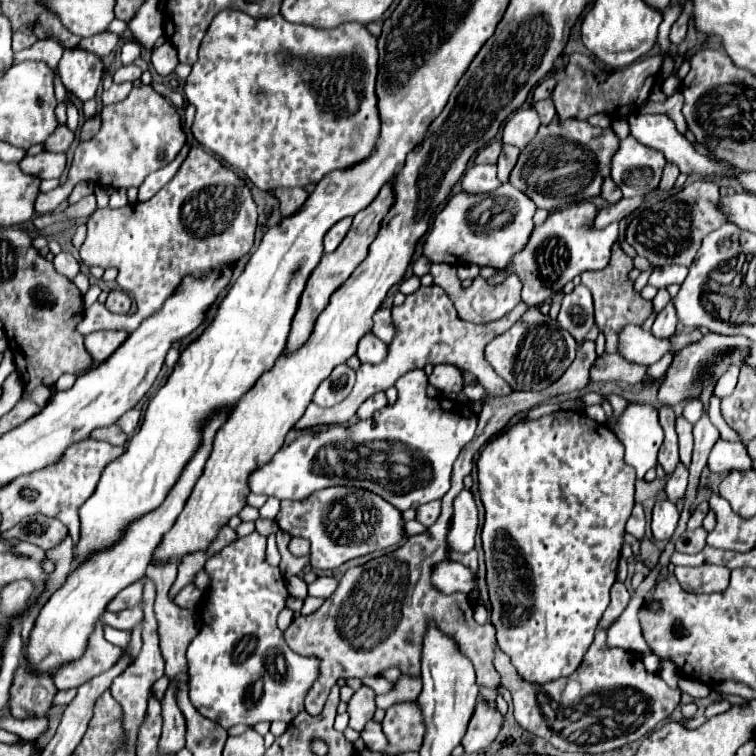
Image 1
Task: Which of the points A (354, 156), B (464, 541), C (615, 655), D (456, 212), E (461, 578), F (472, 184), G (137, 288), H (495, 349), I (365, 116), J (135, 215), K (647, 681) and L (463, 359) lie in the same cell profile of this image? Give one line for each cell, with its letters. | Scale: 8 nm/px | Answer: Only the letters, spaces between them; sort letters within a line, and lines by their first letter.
A I
B
C K
D
E
F
G J
H
L

